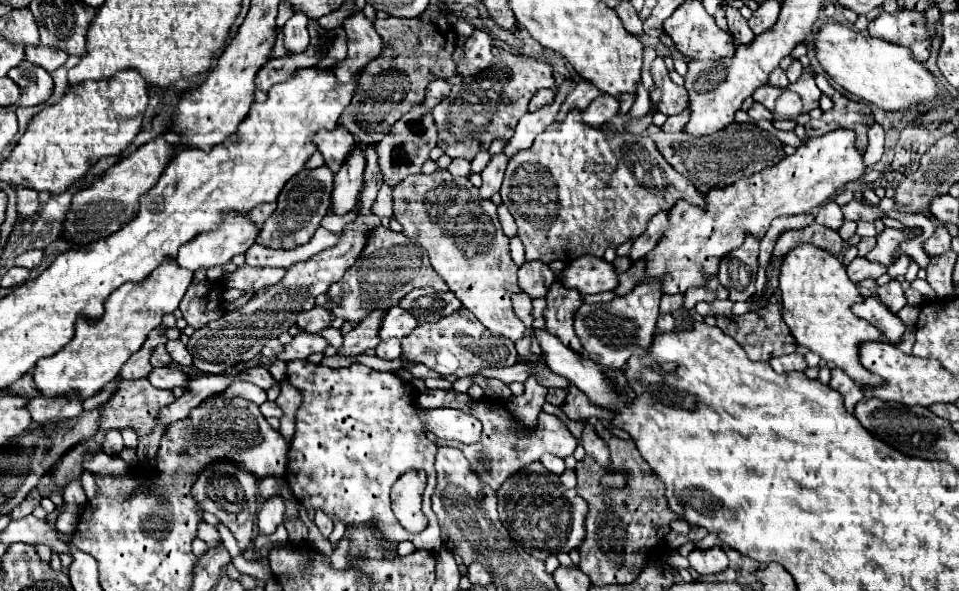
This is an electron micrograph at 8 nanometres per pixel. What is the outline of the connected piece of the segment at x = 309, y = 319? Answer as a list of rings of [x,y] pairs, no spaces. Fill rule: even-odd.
[[[314,305],[310,311],[298,313],[298,327],[306,333],[320,333],[332,325],[332,313],[326,307]]]

